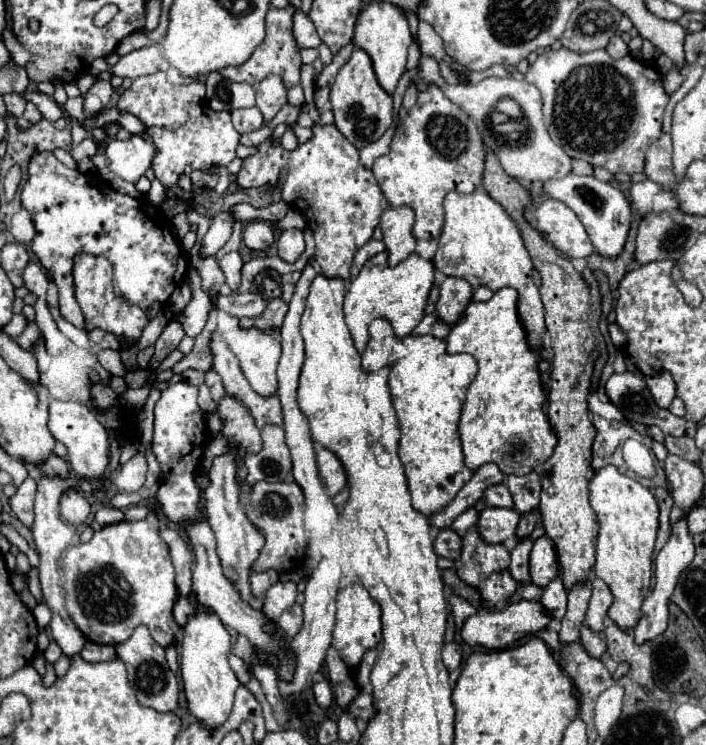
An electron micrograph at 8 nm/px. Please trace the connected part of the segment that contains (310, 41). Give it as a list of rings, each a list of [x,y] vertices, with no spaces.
[[[300,9],[296,11],[294,17],[294,37],[298,41],[298,47],[302,49],[318,49],[320,45],[320,37],[312,25],[312,21],[300,13]]]

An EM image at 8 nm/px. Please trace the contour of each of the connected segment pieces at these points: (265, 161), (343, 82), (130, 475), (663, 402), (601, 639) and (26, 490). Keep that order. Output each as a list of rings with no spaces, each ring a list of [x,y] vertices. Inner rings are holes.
[[[268,139],[256,147],[256,153],[244,159],[240,173],[236,175],[236,183],[242,189],[250,187],[276,187],[282,167],[288,163],[290,151],[286,151],[274,139]]]
[[[358,47],[352,51],[350,61],[338,71],[332,83],[330,101],[336,127],[352,145],[356,145],[356,149],[362,149],[364,145],[380,139],[392,125],[392,95],[380,87],[372,69],[370,55]]]
[[[136,453],[128,463],[120,467],[120,473],[114,475],[114,485],[126,493],[138,491],[144,485],[146,471],[148,471],[148,463],[144,453]]]
[[[660,371],[652,377],[646,377],[646,385],[650,393],[654,395],[654,401],[660,407],[670,407],[674,395],[676,395],[676,383],[668,371]]]
[[[582,625],[580,629],[580,643],[586,647],[586,651],[592,657],[602,657],[606,653],[606,635],[604,631],[592,631],[588,625]]]
[[[26,479],[14,497],[10,497],[10,507],[16,513],[16,517],[30,527],[34,523],[34,495],[36,495],[36,481],[34,479]]]

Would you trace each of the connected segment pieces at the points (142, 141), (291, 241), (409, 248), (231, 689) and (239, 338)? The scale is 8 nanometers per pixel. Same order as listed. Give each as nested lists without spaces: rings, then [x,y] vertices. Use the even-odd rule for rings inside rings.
[[[132,135],[126,141],[112,139],[104,149],[104,153],[110,161],[110,169],[118,177],[136,183],[152,165],[154,145],[142,135]]]
[[[300,229],[282,231],[282,235],[276,241],[276,247],[278,247],[278,255],[284,261],[294,263],[304,253],[304,237],[302,237],[302,231]]]
[[[388,207],[380,217],[384,243],[390,253],[388,265],[398,265],[414,253],[416,237],[412,235],[414,209],[412,207]]]
[[[194,593],[188,599],[194,605],[196,613],[188,617],[188,623],[184,625],[180,661],[184,693],[192,715],[206,727],[218,727],[228,719],[234,703],[234,693],[240,687],[240,681],[228,663],[228,655],[232,653],[232,641],[228,629],[214,611],[210,611],[206,605],[200,605]]]
[[[218,311],[218,331],[220,335],[226,339],[228,347],[236,353],[240,367],[244,371],[244,377],[248,379],[248,383],[252,385],[252,389],[262,395],[262,397],[270,397],[278,393],[278,377],[276,377],[276,365],[280,359],[280,339],[276,335],[270,333],[262,333],[258,329],[246,329],[242,331],[238,327],[238,319],[232,315],[226,315],[222,311]]]

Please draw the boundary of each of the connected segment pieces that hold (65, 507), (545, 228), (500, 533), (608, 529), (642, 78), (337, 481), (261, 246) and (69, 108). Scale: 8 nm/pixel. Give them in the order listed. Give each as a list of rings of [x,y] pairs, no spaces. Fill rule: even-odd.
[[[68,489],[60,499],[60,513],[70,525],[82,525],[90,515],[90,503],[76,489]]]
[[[548,199],[538,209],[532,209],[531,205],[524,216],[529,223],[536,221],[536,229],[542,231],[544,239],[564,255],[578,259],[590,257],[594,253],[584,225],[562,201]]]
[[[486,507],[480,513],[478,531],[486,543],[504,543],[506,539],[516,537],[520,513],[516,509],[498,509]]]
[[[606,465],[590,479],[590,505],[600,523],[594,573],[610,587],[614,595],[608,617],[620,629],[634,629],[642,617],[646,593],[650,591],[652,553],[660,515],[658,501],[638,481],[622,475],[614,465]]]
[[[568,49],[540,53],[538,59],[530,65],[526,81],[536,85],[542,93],[544,103],[544,123],[550,137],[564,147],[572,159],[584,159],[594,167],[604,167],[612,173],[642,173],[646,149],[662,135],[662,115],[668,105],[668,95],[662,87],[660,73],[628,57],[612,59],[606,49],[596,49],[592,53],[572,53]]]
[[[326,447],[318,449],[316,461],[318,461],[318,471],[320,471],[320,477],[324,481],[324,487],[328,489],[328,495],[334,497],[348,483],[346,469],[342,467],[342,461],[330,449],[326,449]]]
[[[252,221],[246,225],[244,235],[242,235],[246,247],[254,249],[254,251],[266,251],[274,245],[276,237],[274,237],[274,229],[270,223],[266,221]]]
[[[70,97],[64,105],[64,111],[68,113],[68,119],[70,121],[78,121],[78,119],[84,119],[84,113],[82,113],[82,103],[84,99],[82,97]]]

